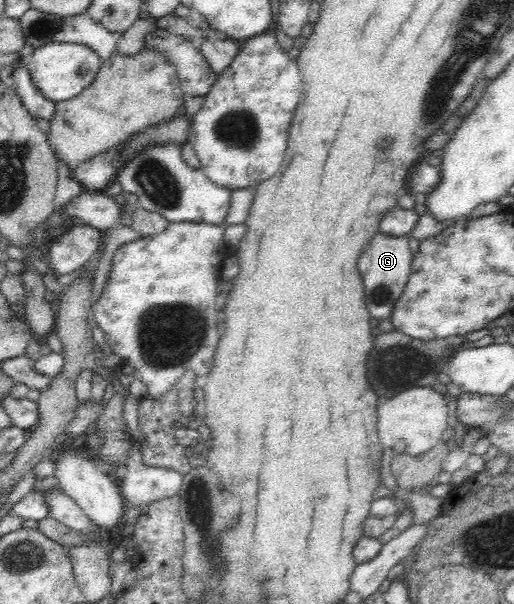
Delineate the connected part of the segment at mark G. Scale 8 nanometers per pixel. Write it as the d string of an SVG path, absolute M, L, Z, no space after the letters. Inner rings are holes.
M377 233L358 258L357 267L364 291L364 305L370 317L378 320L390 318L394 304L400 298L412 270L414 254L408 247L408 237L389 236Z

